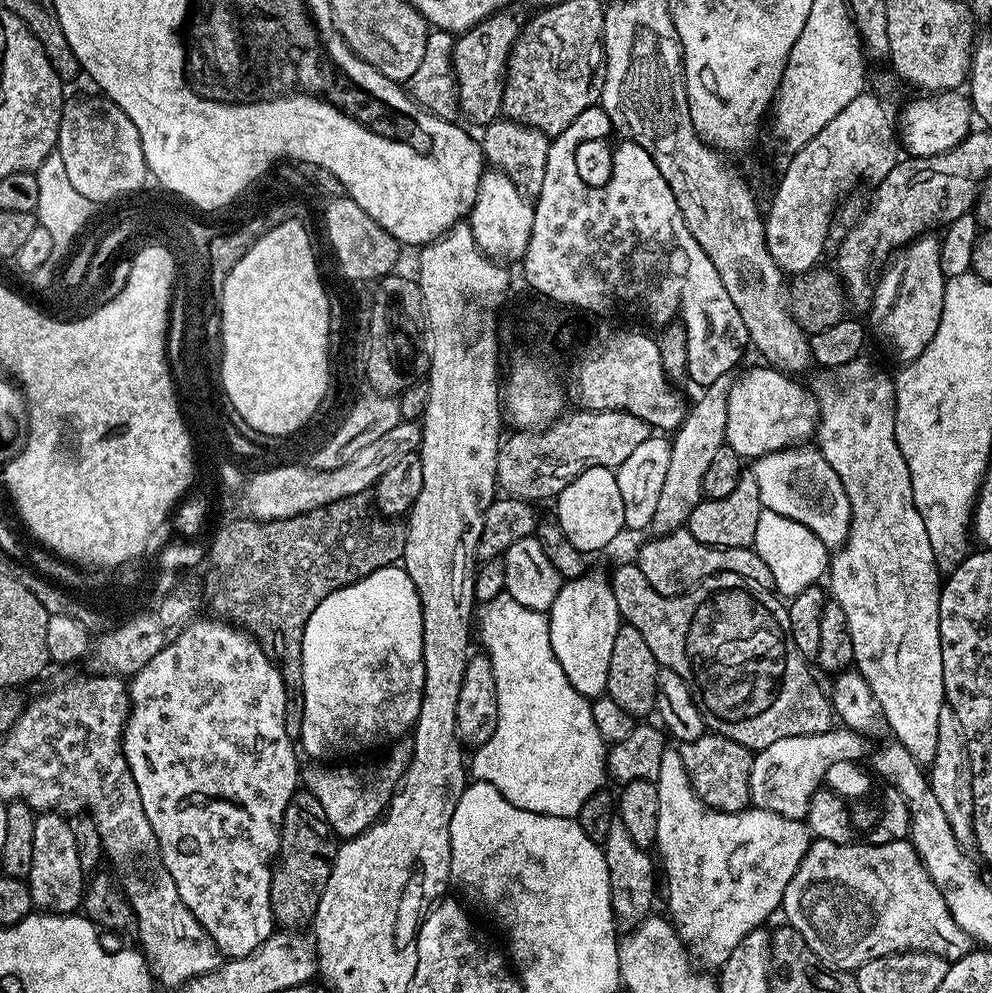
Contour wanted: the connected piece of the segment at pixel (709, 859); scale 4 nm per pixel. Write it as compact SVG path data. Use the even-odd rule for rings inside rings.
M667 745L662 752L662 766L660 773L655 776L654 783L656 793L658 794L658 814L656 815L656 843L655 847L660 848L660 856L664 859L664 876L668 879L668 912L671 923L674 925L681 941L696 956L700 956L700 960L704 964L716 964L722 966L728 960L729 952L733 952L735 948L744 940L746 934L753 932L755 928L761 927L765 922L764 919L771 914L772 911L781 907L784 899L784 892L787 890L794 877L801 871L804 857L809 855L810 848L804 840L800 840L801 821L784 819L778 813L768 812L766 809L749 807L742 812L728 812L725 810L706 810L703 800L697 796L696 791L692 789L690 777L687 768L684 766L683 753L675 745Z

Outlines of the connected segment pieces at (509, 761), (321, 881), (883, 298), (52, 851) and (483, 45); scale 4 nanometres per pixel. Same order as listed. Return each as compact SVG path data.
M502 594L496 600L483 605L482 611L478 616L478 636L480 632L480 640L484 643L483 651L492 662L492 673L496 679L496 701L498 702L498 718L496 719L496 727L492 729L490 735L483 741L484 744L476 752L476 757L471 757L470 772L472 772L477 781L484 781L493 784L497 790L518 808L525 808L527 812L538 812L546 816L567 816L575 817L580 811L580 807L584 805L590 797L595 796L600 784L606 777L606 745L603 738L598 734L598 730L594 726L594 718L592 717L592 705L590 700L583 696L582 693L576 691L571 682L567 680L566 674L559 665L558 658L555 657L554 650L551 648L550 630L548 629L548 617L543 612L535 612L526 606L522 606L518 602L514 602L514 598L510 598L507 594Z
M311 791L302 792L293 795L291 804L284 811L278 863L272 873L272 914L275 923L280 926L304 924L307 920L309 923L315 917L320 893L332 872L332 862L338 847L332 826L322 815L320 801Z
M932 234L916 237L887 261L888 269L879 273L875 283L870 317L876 332L896 351L900 362L917 360L926 350L942 318L946 277L940 266L941 241Z
M40 814L34 822L34 846L30 874L26 883L32 891L32 902L37 909L52 914L72 914L81 907L86 891L86 871L78 860L78 847L72 825L63 815Z
M512 10L496 12L455 37L452 46L452 73L456 75L458 112L461 117L465 116L469 120L469 125L487 126L501 115L508 55L512 53L522 31L522 20L514 13Z

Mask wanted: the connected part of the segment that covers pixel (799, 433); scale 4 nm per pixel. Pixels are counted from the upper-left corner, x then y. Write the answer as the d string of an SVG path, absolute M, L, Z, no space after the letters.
M764 367L768 368L752 368L728 385L724 443L742 458L794 448L811 441L816 435L818 413L813 395L779 367Z

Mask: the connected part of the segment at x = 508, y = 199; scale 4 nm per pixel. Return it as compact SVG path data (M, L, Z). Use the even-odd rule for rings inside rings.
M495 170L485 171L480 179L476 201L470 213L474 242L485 256L497 262L523 261L530 246L530 234L534 226L533 201L516 189L506 174Z

